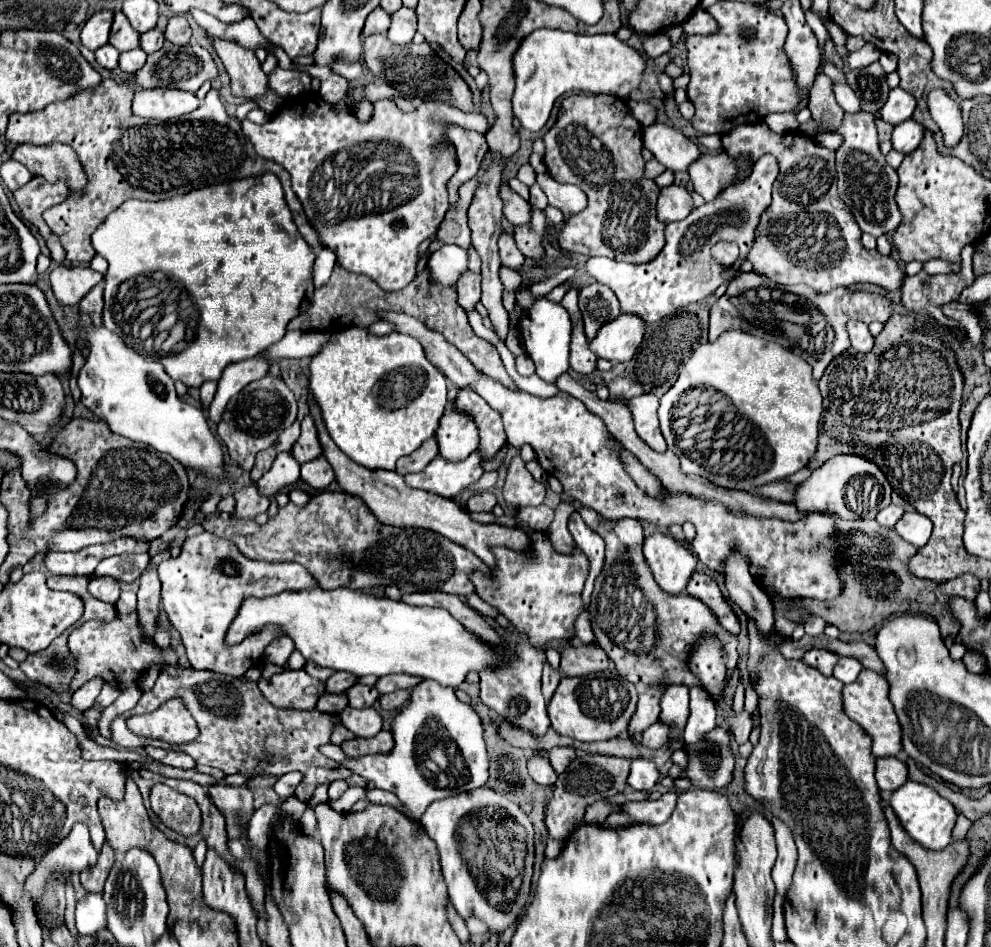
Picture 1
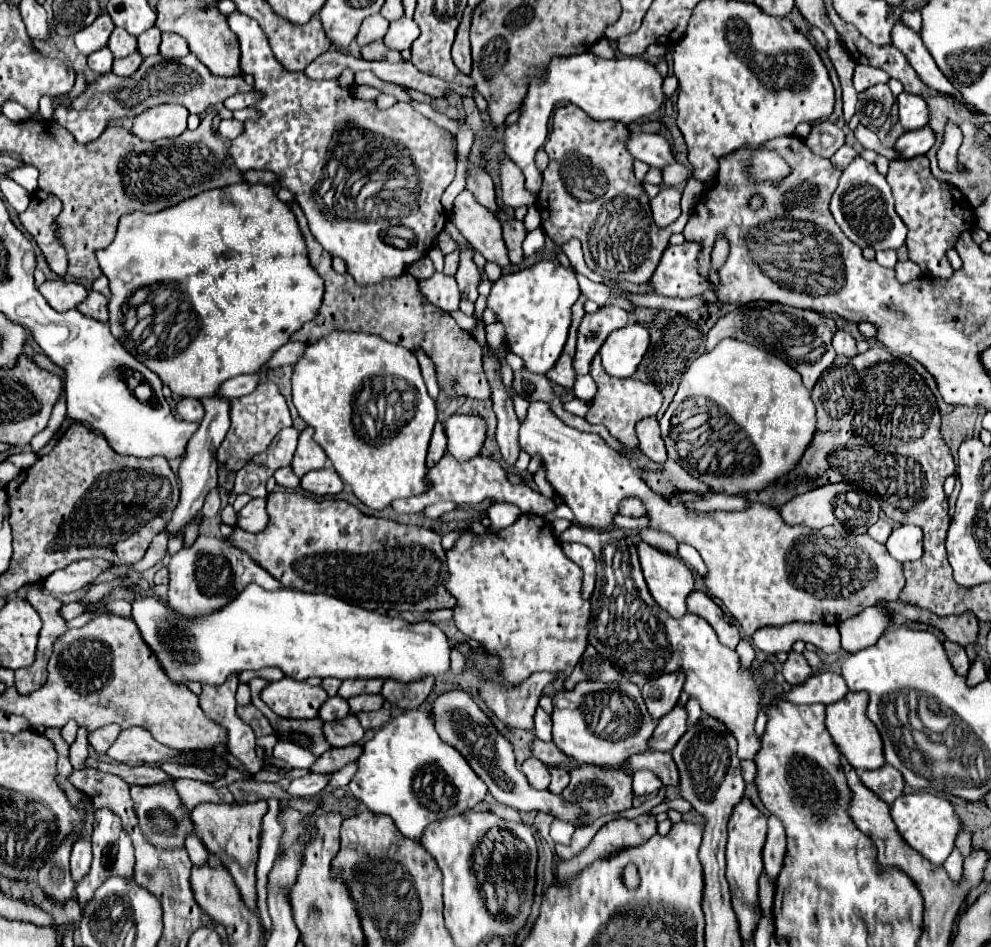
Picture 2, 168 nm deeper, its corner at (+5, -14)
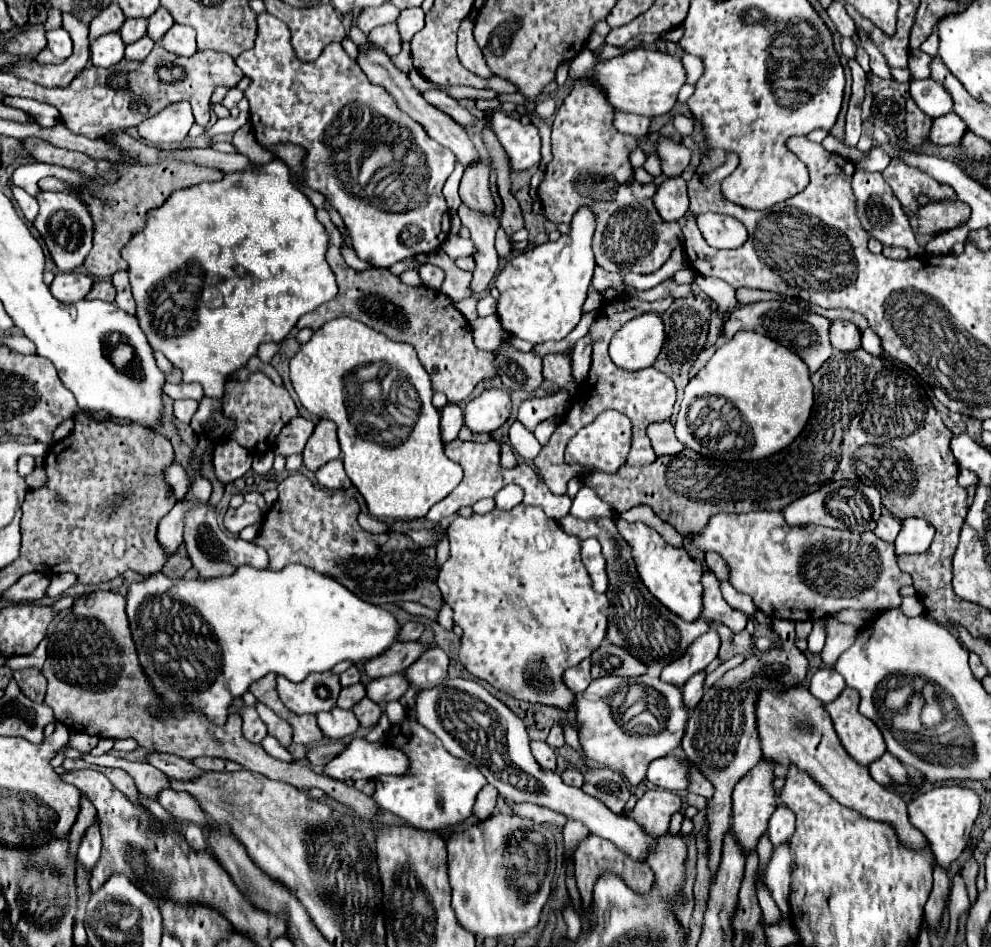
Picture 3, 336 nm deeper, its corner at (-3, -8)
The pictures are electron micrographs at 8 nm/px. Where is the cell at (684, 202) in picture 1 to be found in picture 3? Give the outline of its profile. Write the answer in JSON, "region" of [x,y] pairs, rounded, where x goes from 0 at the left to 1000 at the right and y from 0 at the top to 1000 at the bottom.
{"region":[[[687,186],[669,190],[663,199],[663,205],[659,207],[659,213],[669,232],[685,232],[695,222],[693,192]]]}

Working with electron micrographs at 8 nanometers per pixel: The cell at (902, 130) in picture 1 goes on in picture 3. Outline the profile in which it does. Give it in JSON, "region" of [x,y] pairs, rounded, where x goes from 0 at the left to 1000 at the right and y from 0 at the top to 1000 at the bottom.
{"region":[[[958,118],[956,122],[948,122],[948,127],[941,127],[941,133],[937,137],[937,150],[943,154],[966,152],[974,137],[976,131],[964,118]]]}

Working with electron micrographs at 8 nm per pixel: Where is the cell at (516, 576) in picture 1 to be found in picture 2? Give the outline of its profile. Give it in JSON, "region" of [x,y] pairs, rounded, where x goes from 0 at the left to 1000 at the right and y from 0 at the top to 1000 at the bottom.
{"region":[[[526,543],[516,555],[508,558],[508,560],[499,560],[497,555],[493,555],[489,562],[485,564],[475,564],[475,562],[465,562],[459,577],[455,581],[451,581],[451,604],[453,604],[453,610],[451,610],[451,625],[455,629],[459,629],[461,638],[457,642],[457,657],[461,661],[463,667],[467,667],[469,672],[473,672],[475,676],[483,678],[493,691],[499,691],[506,695],[506,703],[504,703],[504,712],[506,716],[516,722],[516,724],[522,724],[524,720],[532,718],[538,710],[568,710],[568,712],[576,712],[576,707],[582,703],[584,695],[588,693],[590,684],[592,684],[592,659],[594,659],[594,650],[596,650],[596,636],[594,634],[588,634],[586,631],[586,602],[580,593],[576,593],[568,581],[566,581],[566,574],[562,570],[562,566],[556,562],[556,553],[550,549],[550,547],[544,547],[540,543]]]}

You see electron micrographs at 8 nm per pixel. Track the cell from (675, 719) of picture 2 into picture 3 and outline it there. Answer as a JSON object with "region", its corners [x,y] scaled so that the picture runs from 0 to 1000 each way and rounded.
{"region":[[[705,710],[705,712],[697,714],[693,718],[693,722],[689,724],[689,743],[695,752],[701,748],[701,743],[705,743],[707,735],[709,735],[709,718],[711,718],[711,710]]]}

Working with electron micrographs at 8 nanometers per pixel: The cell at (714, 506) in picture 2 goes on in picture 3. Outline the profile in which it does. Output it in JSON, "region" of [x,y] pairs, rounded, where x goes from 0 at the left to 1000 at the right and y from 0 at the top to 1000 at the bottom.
{"region":[[[588,513],[576,534],[576,543],[580,547],[621,547],[623,541],[615,536],[613,530],[608,530],[594,513]]]}

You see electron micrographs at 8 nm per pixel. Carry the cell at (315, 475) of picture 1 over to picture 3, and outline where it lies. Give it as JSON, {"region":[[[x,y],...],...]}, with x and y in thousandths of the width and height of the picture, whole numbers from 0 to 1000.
{"region":[[[342,484],[334,486],[326,494],[322,494],[318,498],[318,505],[324,513],[328,513],[332,517],[350,517],[354,513],[354,507],[350,507],[350,501],[346,496],[346,488]]]}

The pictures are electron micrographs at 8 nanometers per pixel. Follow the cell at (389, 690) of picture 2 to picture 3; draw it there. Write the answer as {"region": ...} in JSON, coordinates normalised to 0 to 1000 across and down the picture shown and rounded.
{"region":[[[435,684],[427,688],[427,693],[423,693],[423,697],[419,697],[409,707],[409,716],[413,724],[425,731],[427,727],[443,724],[451,714],[451,703],[453,703],[451,691],[445,684]]]}

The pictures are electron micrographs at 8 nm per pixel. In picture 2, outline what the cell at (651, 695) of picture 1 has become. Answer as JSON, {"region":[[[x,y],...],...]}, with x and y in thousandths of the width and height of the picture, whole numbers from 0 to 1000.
{"region":[[[683,707],[677,712],[669,712],[649,724],[651,743],[657,750],[657,754],[661,754],[661,758],[667,758],[683,743],[689,720],[691,720],[691,712],[689,707]]]}

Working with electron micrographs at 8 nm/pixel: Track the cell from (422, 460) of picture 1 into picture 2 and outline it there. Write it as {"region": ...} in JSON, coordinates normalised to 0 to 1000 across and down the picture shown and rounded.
{"region":[[[445,446],[439,448],[437,460],[435,460],[435,469],[433,469],[433,479],[431,479],[431,492],[439,492],[439,488],[443,488],[443,484],[451,477],[451,460],[449,460],[449,452]]]}

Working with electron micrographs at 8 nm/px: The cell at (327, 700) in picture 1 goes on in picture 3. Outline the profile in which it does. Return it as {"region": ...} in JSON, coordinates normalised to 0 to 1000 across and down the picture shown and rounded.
{"region":[[[362,720],[362,722],[356,722],[356,724],[344,729],[340,746],[346,750],[354,750],[364,737],[368,737],[368,724]]]}

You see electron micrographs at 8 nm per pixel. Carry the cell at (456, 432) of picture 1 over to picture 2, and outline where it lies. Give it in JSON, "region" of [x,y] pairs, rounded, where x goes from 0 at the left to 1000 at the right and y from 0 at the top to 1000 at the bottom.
{"region":[[[459,437],[449,446],[449,456],[453,463],[451,475],[453,479],[459,479],[459,484],[479,484],[479,479],[483,479],[489,463],[491,463],[491,446],[483,439],[483,437]]]}

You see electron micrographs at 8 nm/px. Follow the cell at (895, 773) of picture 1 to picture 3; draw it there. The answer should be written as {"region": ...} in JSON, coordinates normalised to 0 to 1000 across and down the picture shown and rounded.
{"region":[[[893,794],[887,803],[883,803],[877,809],[877,815],[891,830],[903,830],[903,828],[917,830],[915,811],[903,798],[899,798],[899,794]]]}

